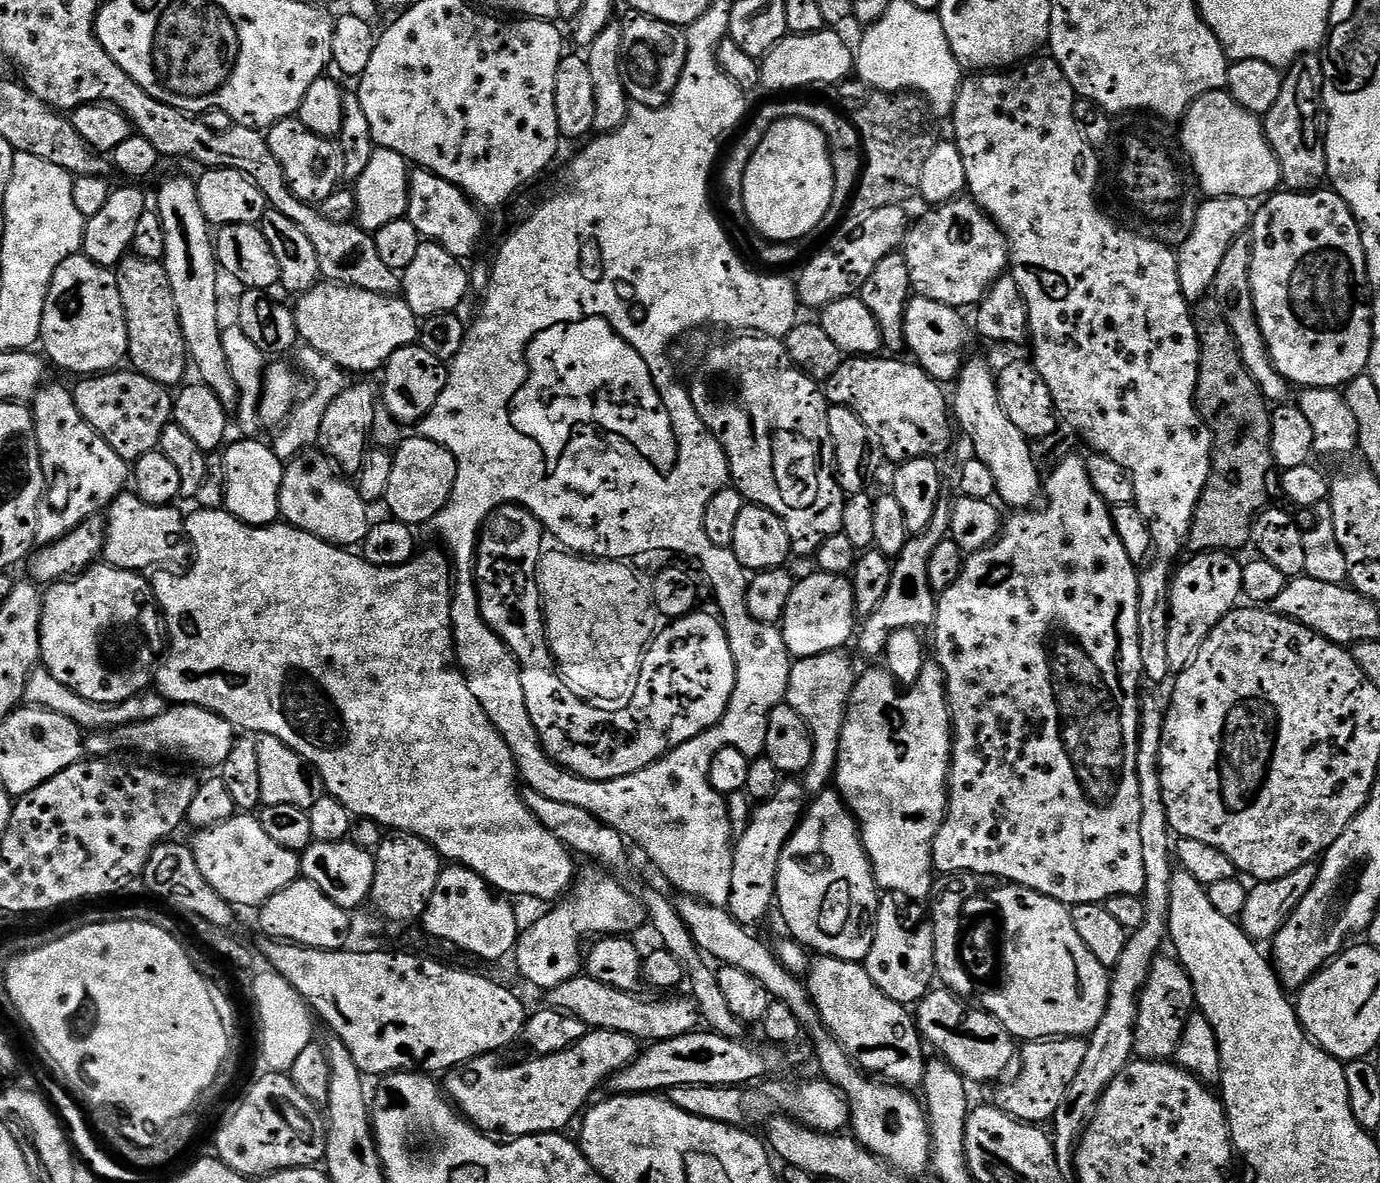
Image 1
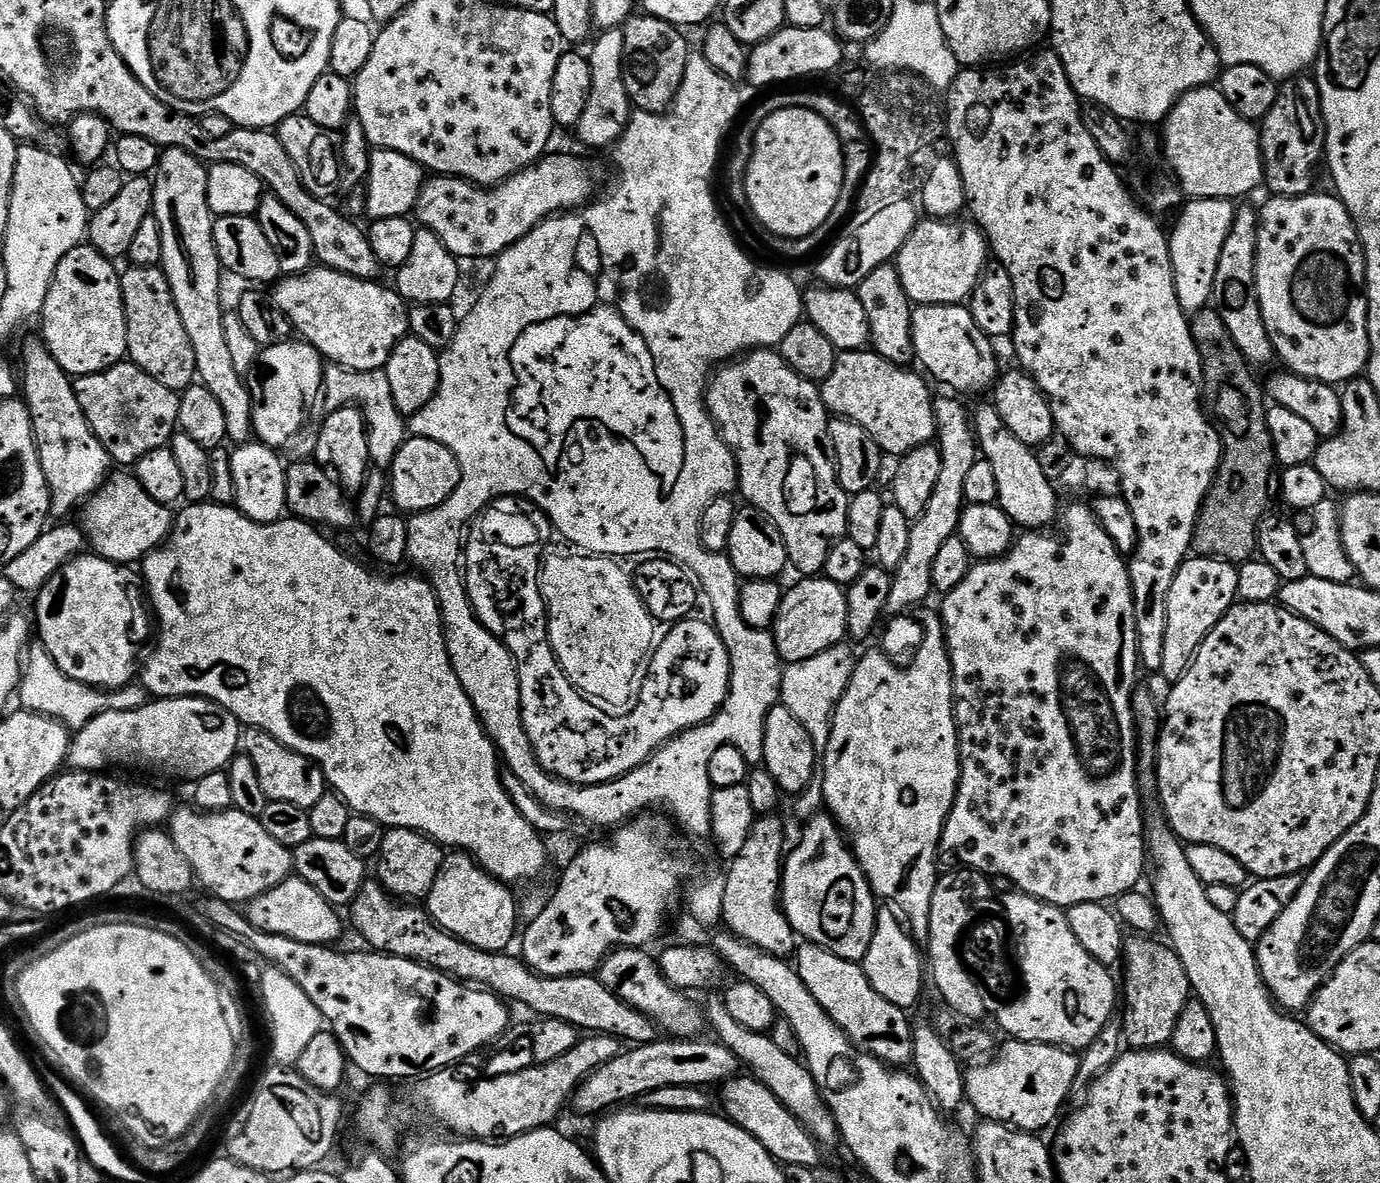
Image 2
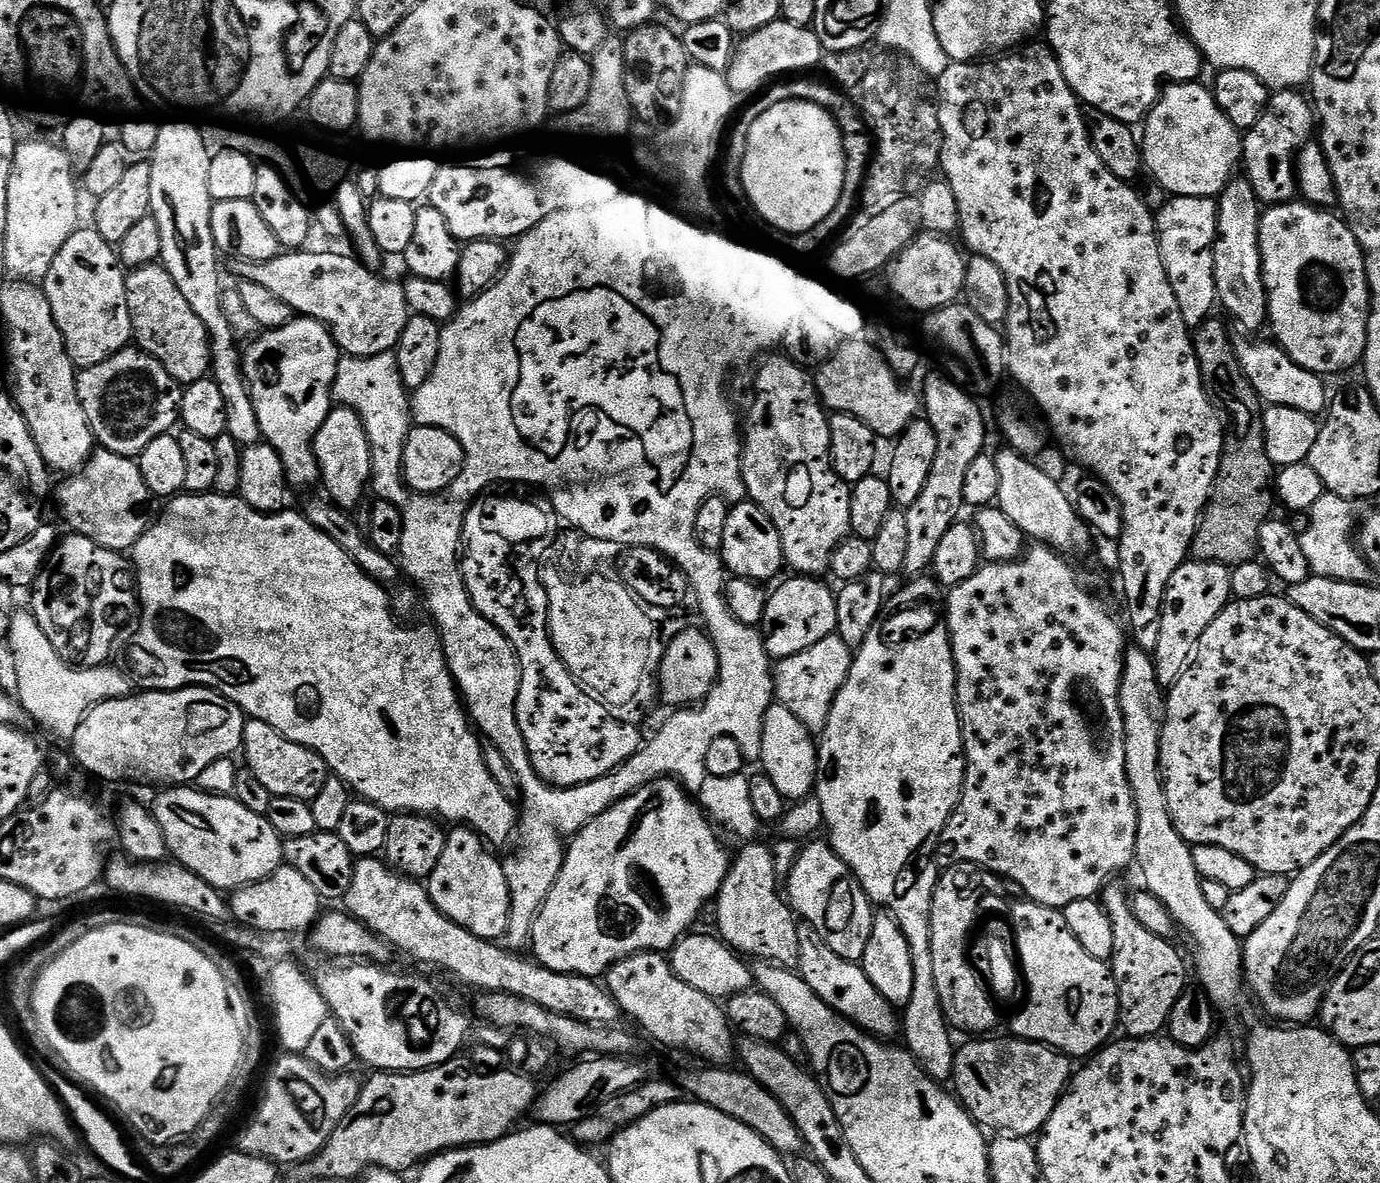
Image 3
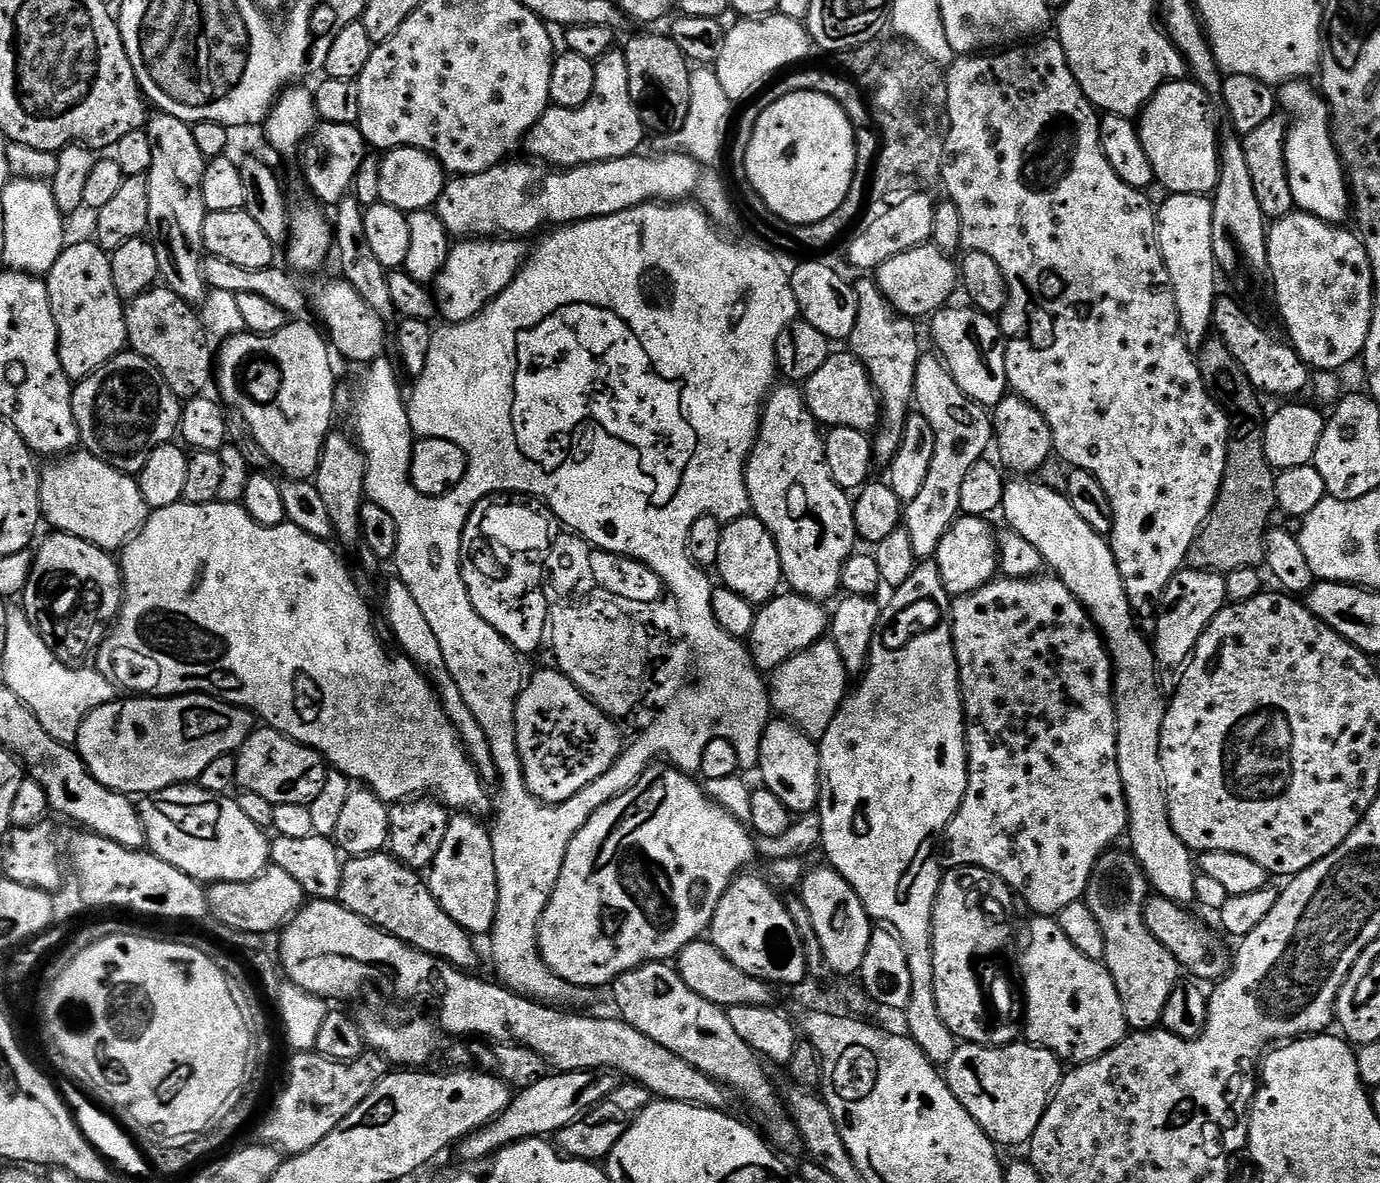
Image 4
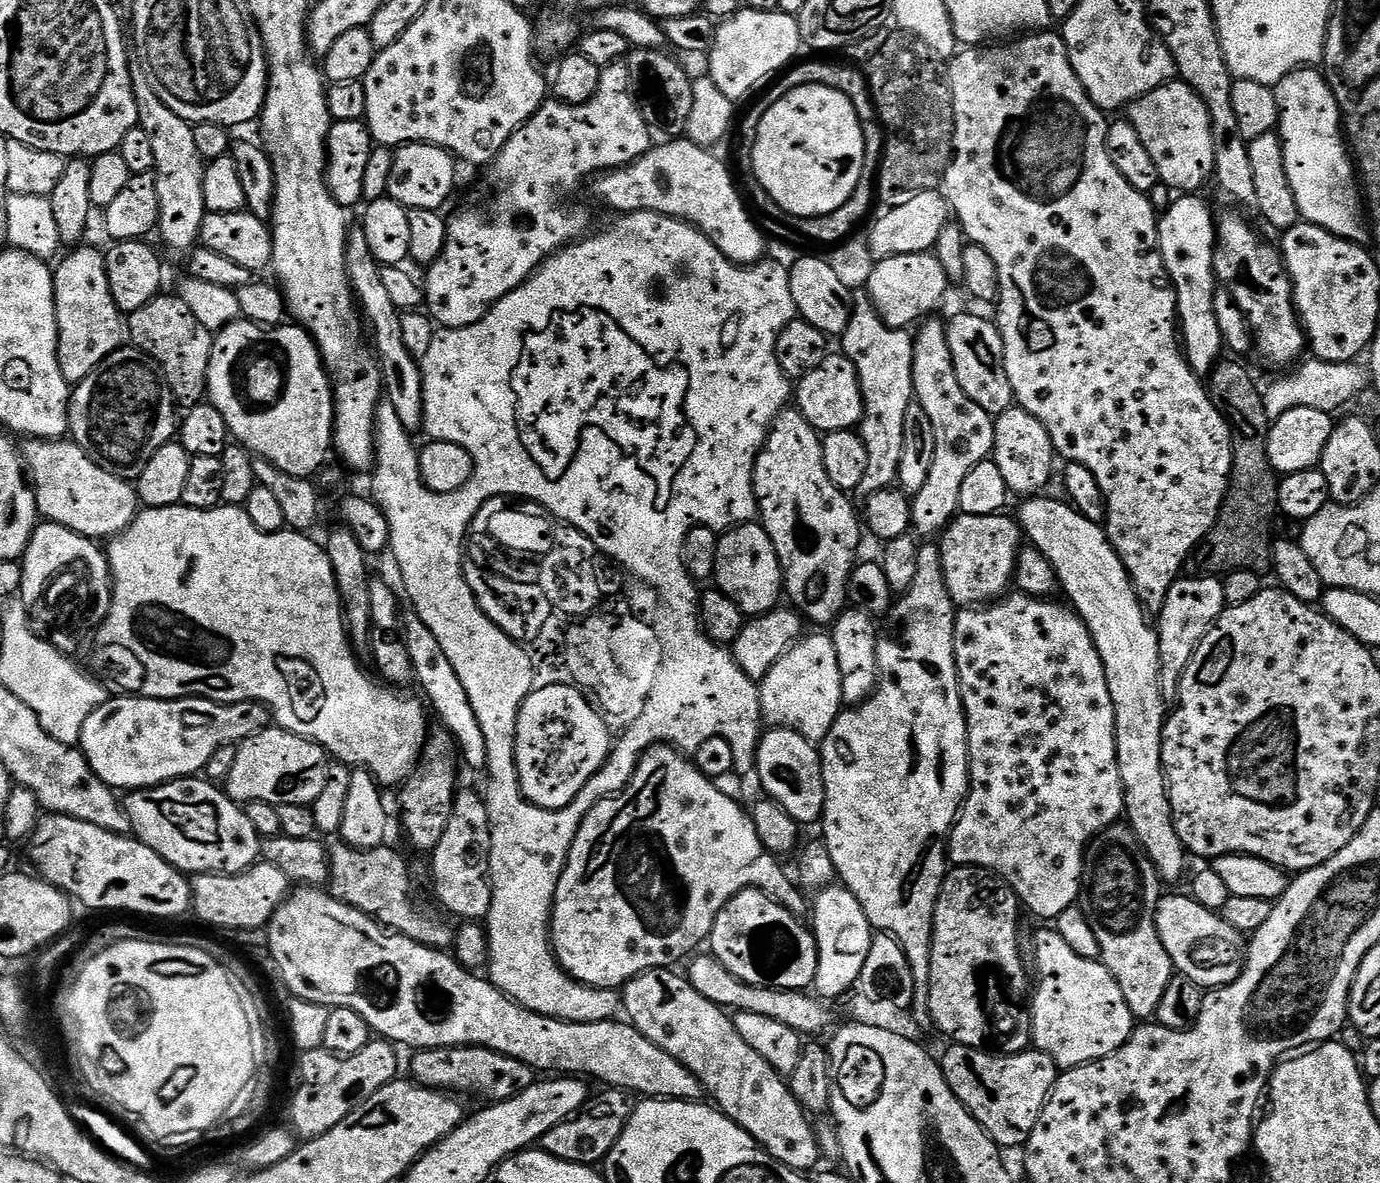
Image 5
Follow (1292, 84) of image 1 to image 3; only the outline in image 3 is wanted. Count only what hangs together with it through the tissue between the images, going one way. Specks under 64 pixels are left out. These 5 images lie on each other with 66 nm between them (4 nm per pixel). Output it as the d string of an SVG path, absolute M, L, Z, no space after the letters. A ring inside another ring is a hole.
M1276 90L1271 93L1268 109L1258 118L1258 122L1243 133L1244 159L1242 166L1250 186L1254 186L1254 194L1260 199L1261 205L1290 204L1297 199L1300 182L1298 179L1298 161L1300 151L1313 139L1318 128L1318 117L1313 101L1300 90Z

